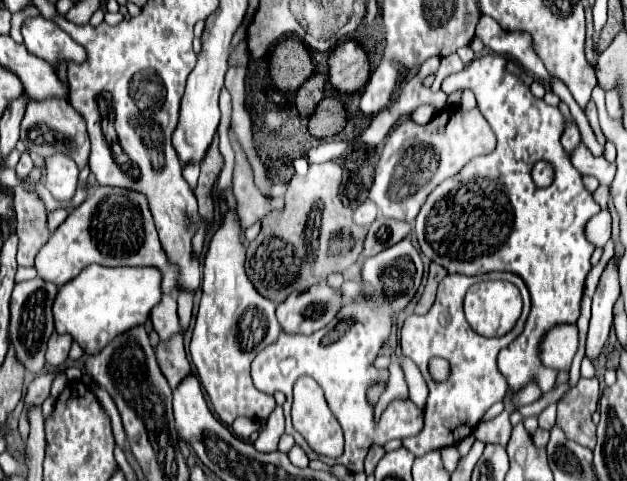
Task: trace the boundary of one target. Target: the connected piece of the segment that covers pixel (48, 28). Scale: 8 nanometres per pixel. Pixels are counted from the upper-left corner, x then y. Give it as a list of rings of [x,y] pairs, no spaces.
[[[29,18],[23,22],[23,38],[29,52],[47,60],[51,66],[59,64],[81,64],[87,58],[83,46],[73,42],[69,34],[65,34],[53,20],[47,18]]]

